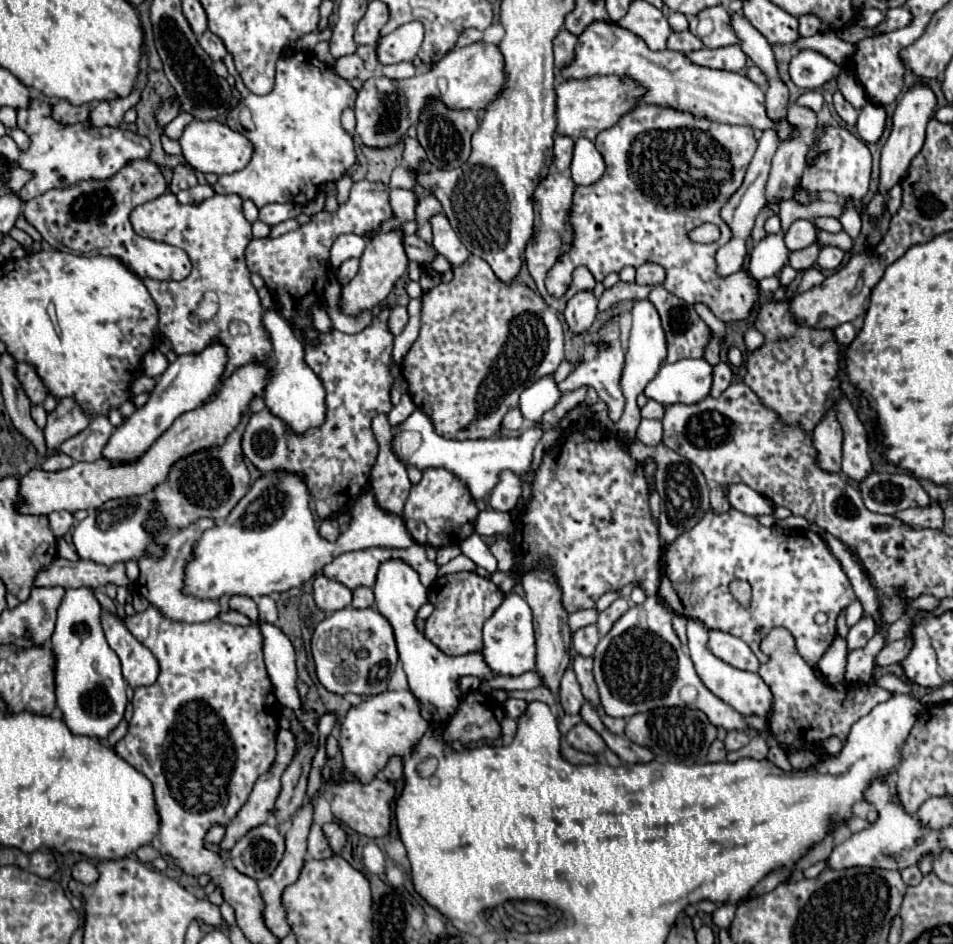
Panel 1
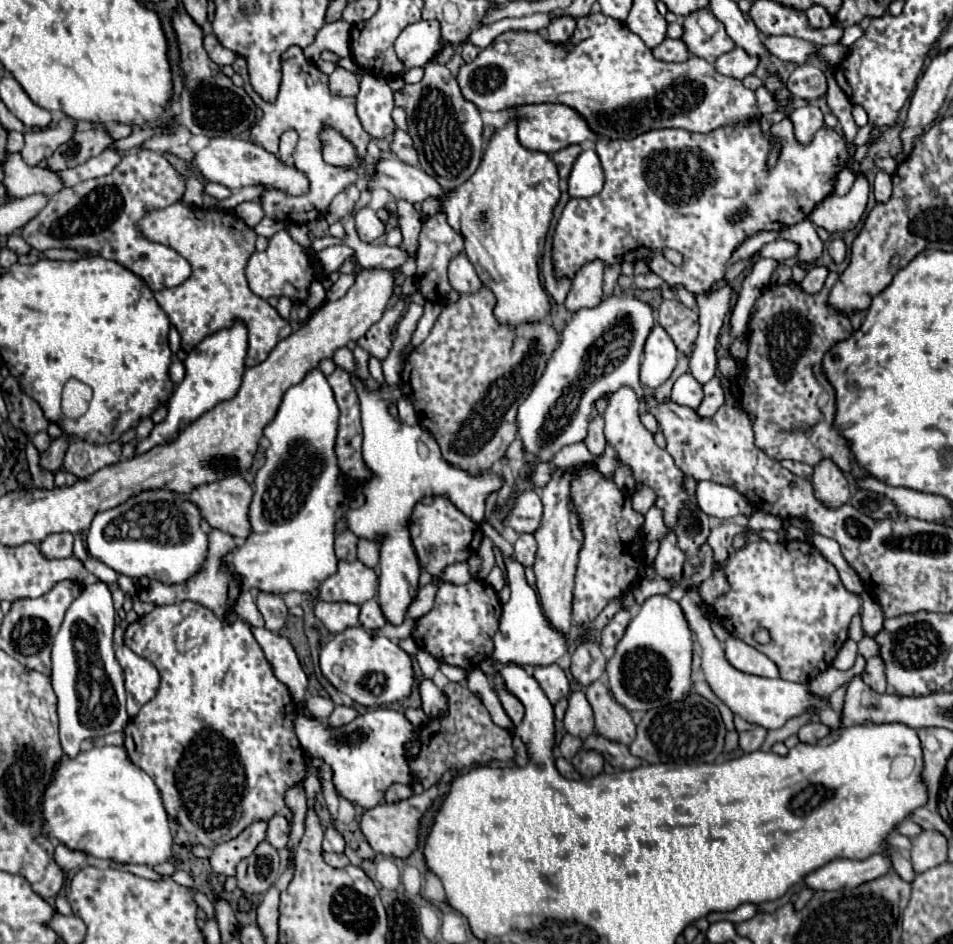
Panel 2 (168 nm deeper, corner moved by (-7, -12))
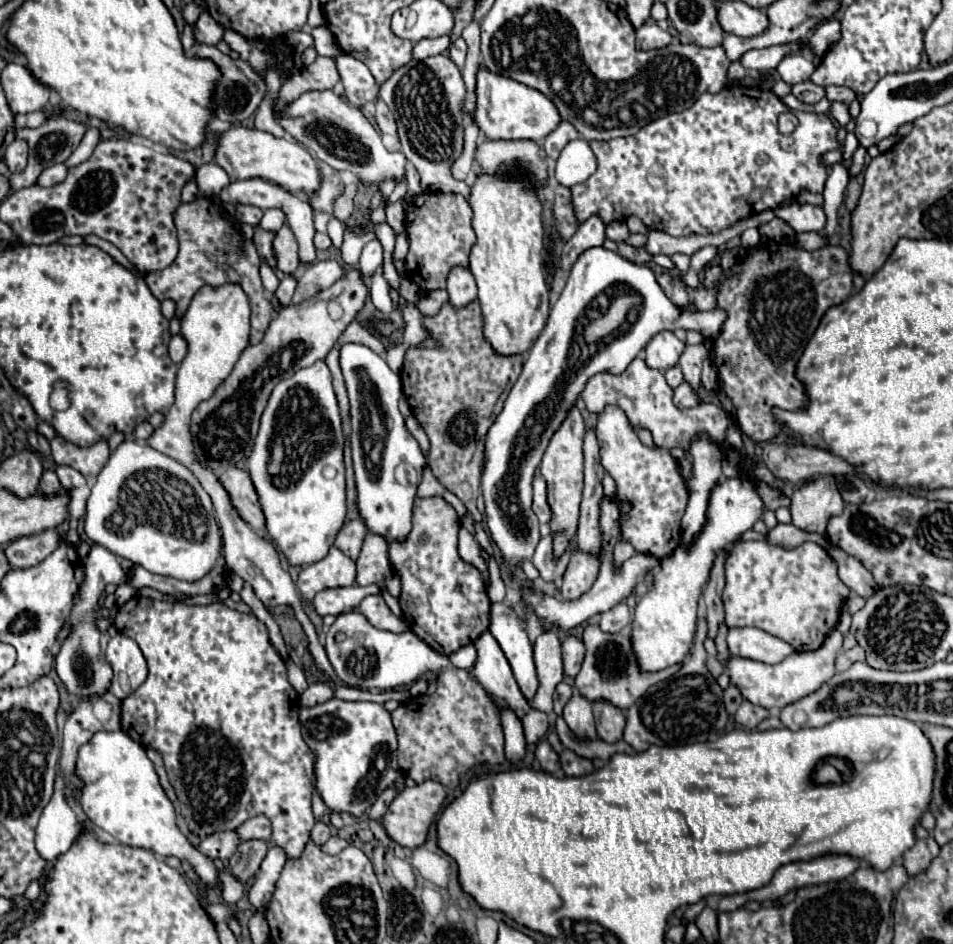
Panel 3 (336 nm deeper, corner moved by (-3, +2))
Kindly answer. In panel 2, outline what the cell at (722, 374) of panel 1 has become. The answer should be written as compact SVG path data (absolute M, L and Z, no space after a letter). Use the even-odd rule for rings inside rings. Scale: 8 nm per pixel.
M715 376L711 382L707 382L707 384L703 386L703 390L705 390L705 400L703 400L703 404L697 408L697 414L709 418L709 416L713 416L713 414L723 406L723 402L725 402L723 384L721 384L719 376Z

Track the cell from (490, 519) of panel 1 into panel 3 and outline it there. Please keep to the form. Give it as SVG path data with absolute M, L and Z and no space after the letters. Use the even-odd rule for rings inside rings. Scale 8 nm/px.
M603 496L601 504L599 504L599 526L601 526L601 532L603 532L603 560L601 560L601 568L599 568L599 576L597 576L595 584L579 600L575 600L575 602L559 602L559 600L555 600L551 596L535 592L535 590L523 590L523 604L531 606L535 610L535 614L543 618L547 630L551 630L553 626L571 630L571 628L579 626L581 622L589 620L593 614L609 610L611 606L623 602L635 590L635 586L645 580L645 576L649 574L649 570L653 570L655 566L659 566L659 560L655 556L651 556L651 554L637 554L637 556L625 560L619 568L615 568L615 562L613 562L613 544L615 544L615 538L617 538L617 532L615 532L617 518L619 518L617 504L609 496Z

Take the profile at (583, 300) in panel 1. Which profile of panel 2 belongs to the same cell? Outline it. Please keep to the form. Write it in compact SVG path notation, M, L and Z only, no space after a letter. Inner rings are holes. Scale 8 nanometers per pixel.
M599 260L583 266L573 278L573 288L565 300L565 308L571 314L575 314L581 308L599 306L601 300L605 298L601 282L603 282L603 264L599 264Z

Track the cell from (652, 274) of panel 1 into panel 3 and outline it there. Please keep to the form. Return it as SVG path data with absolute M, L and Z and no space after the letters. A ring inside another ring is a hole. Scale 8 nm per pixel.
M619 242L617 244L617 250L619 250L619 254L623 254L623 258L627 258L631 262L647 264L651 260L651 254L645 248L635 248L635 246L627 244L627 242Z

